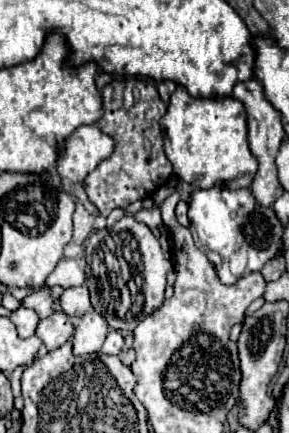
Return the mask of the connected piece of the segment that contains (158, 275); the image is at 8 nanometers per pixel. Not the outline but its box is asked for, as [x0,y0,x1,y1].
[112,216,172,316]

